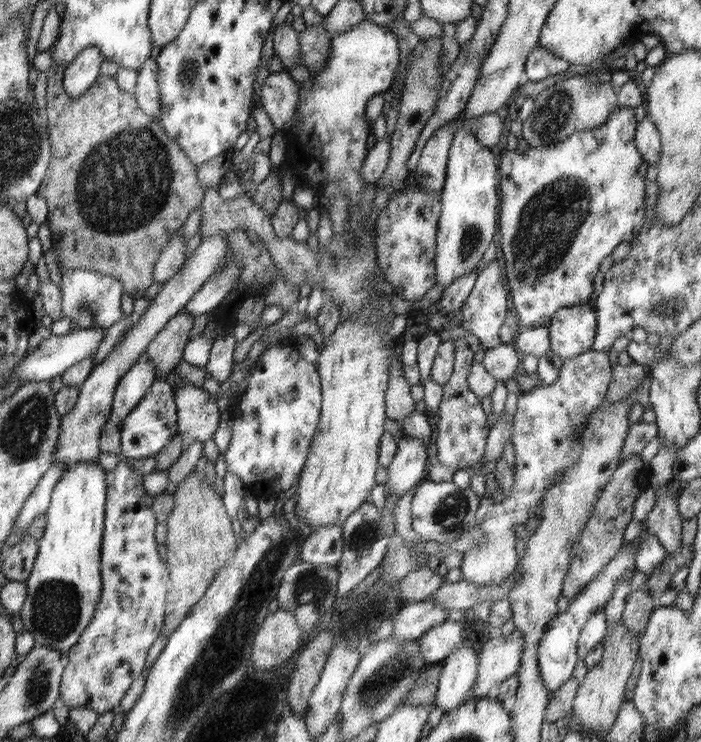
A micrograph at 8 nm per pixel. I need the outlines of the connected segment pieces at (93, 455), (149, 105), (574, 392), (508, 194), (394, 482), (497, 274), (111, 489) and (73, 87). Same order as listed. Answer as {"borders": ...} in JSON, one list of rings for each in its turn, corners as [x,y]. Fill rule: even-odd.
{"borders":[[[[225,235],[206,238],[195,248],[193,254],[185,260],[181,270],[170,280],[163,282],[162,289],[150,301],[138,322],[121,338],[121,342],[109,352],[105,359],[95,365],[90,375],[79,387],[79,395],[72,411],[62,417],[61,432],[58,433],[57,452],[54,453],[54,465],[74,465],[77,462],[98,461],[101,452],[100,440],[104,426],[112,418],[113,396],[118,382],[126,372],[138,362],[149,347],[150,342],[169,324],[169,320],[181,312],[190,299],[202,288],[206,281],[216,274],[218,266],[225,261],[228,246]]],[[[151,56],[146,59],[142,68],[137,72],[137,83],[134,97],[137,98],[138,106],[148,113],[154,121],[160,122],[160,88],[157,80],[157,62]]],[[[591,349],[577,357],[563,359],[559,376],[551,385],[532,388],[521,393],[518,402],[510,441],[514,443],[514,485],[512,490],[501,494],[490,507],[484,522],[478,529],[484,533],[486,542],[472,546],[466,551],[459,566],[462,578],[482,586],[500,586],[513,577],[520,561],[514,550],[515,531],[512,524],[525,524],[532,516],[540,513],[542,497],[563,470],[572,465],[580,453],[578,427],[586,425],[586,419],[598,408],[608,393],[613,380],[613,365],[608,352]]],[[[618,107],[610,115],[608,121],[594,127],[572,133],[565,141],[554,145],[530,147],[526,152],[504,150],[501,160],[501,232],[500,248],[507,262],[507,278],[509,279],[510,295],[514,301],[514,312],[520,319],[519,327],[537,328],[549,326],[557,310],[580,304],[588,304],[592,298],[592,278],[598,272],[600,262],[606,256],[612,255],[612,250],[620,242],[632,242],[638,234],[644,232],[648,225],[648,218],[644,217],[644,198],[646,189],[646,162],[637,150],[636,134],[638,121],[635,118],[635,109]]],[[[404,435],[397,442],[397,451],[386,467],[388,480],[384,482],[387,494],[403,496],[424,478],[428,461],[428,444],[420,438]]],[[[495,259],[483,270],[479,270],[475,285],[464,301],[464,305],[460,307],[457,317],[462,318],[462,328],[476,336],[485,349],[489,349],[501,344],[499,331],[504,325],[506,314],[508,314],[508,290],[504,286],[502,266]]],[[[122,458],[117,463],[116,467],[113,470],[107,472],[107,483],[106,487],[106,507],[105,507],[105,528],[102,538],[102,546],[100,550],[101,556],[101,578],[102,578],[102,591],[100,591],[100,597],[98,597],[98,603],[96,603],[96,609],[94,609],[94,615],[92,615],[92,621],[88,623],[88,627],[84,629],[84,632],[78,638],[78,642],[67,651],[66,658],[68,664],[66,665],[65,676],[63,678],[62,687],[61,687],[61,698],[64,702],[64,705],[72,708],[87,707],[91,710],[94,710],[98,715],[105,714],[110,711],[110,708],[118,706],[122,696],[126,694],[126,690],[130,688],[130,684],[134,682],[134,678],[138,678],[144,670],[144,662],[146,662],[146,656],[148,656],[148,650],[150,646],[154,644],[154,640],[160,636],[160,632],[165,628],[164,620],[164,604],[166,604],[166,594],[170,590],[170,579],[168,578],[168,571],[166,570],[167,562],[164,562],[156,550],[156,515],[153,511],[153,502],[154,496],[148,494],[142,486],[143,476],[135,466],[132,466],[132,459]]],[[[90,46],[84,49],[64,72],[64,91],[70,97],[78,97],[92,88],[101,76],[100,66],[104,60],[104,55],[98,47]]]]}

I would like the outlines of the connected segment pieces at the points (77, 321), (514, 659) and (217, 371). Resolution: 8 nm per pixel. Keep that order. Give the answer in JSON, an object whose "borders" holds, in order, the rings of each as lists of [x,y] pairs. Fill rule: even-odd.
{"borders":[[[[80,268],[62,270],[60,292],[62,294],[62,318],[68,318],[73,328],[100,327],[107,330],[124,317],[120,302],[124,288],[122,288],[121,280],[116,278]]],[[[515,629],[508,636],[497,634],[482,644],[478,653],[477,675],[469,699],[484,699],[498,682],[516,675],[524,651],[522,632]]],[[[232,333],[227,336],[218,336],[217,340],[214,340],[205,366],[205,371],[214,377],[214,381],[222,384],[231,376],[234,365],[234,349],[236,349],[237,344]]]]}

